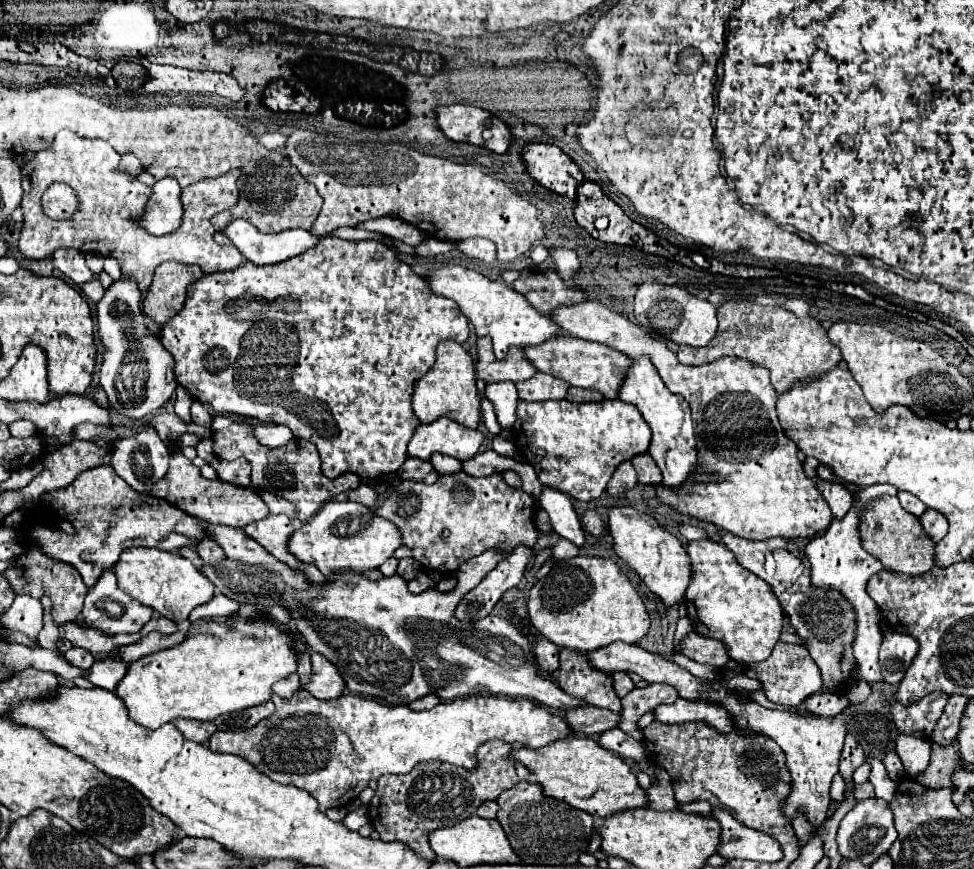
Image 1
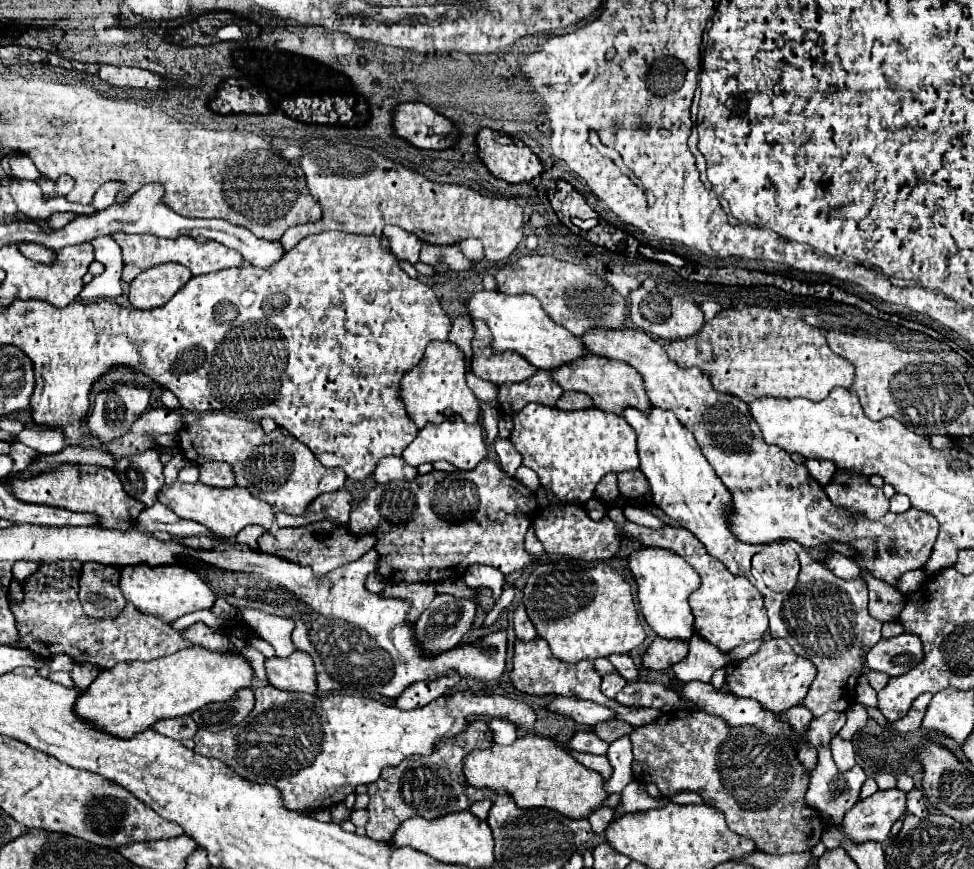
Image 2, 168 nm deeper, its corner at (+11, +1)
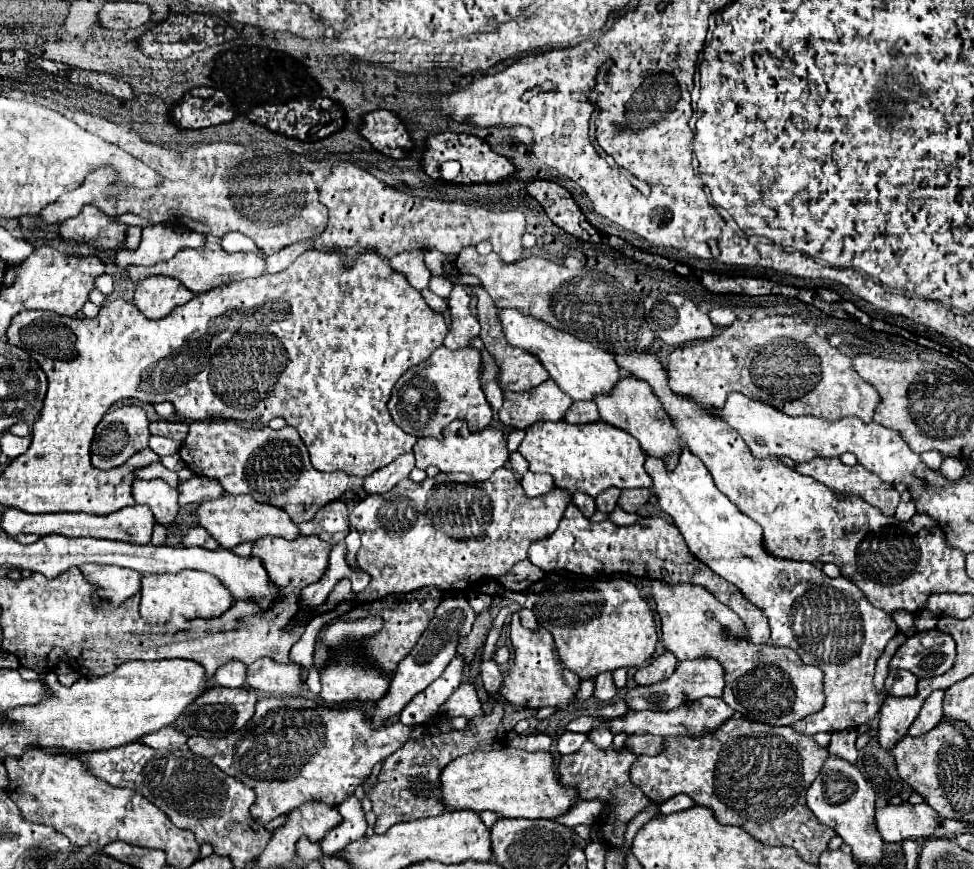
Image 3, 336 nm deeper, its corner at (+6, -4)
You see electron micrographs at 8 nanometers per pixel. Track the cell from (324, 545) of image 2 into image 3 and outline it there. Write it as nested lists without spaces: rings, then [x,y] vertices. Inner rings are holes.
[[[261,537],[253,543],[251,557],[259,557],[265,565],[265,571],[269,573],[269,581],[277,585],[281,591],[301,591],[303,587],[311,585],[313,581],[319,581],[321,575],[327,569],[329,563],[329,543],[321,541],[319,537],[297,537],[293,541],[281,539],[281,537]]]

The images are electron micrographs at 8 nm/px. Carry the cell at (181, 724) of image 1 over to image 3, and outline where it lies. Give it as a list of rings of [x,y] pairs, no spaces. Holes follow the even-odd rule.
[[[163,727],[155,733],[149,733],[147,737],[141,737],[139,741],[143,745],[149,745],[151,749],[179,749],[187,741],[187,737],[173,727]]]

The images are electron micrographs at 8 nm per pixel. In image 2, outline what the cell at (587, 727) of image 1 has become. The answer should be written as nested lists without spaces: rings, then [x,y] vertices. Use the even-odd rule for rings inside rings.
[[[612,718],[612,720],[604,722],[604,724],[594,724],[594,726],[592,726],[592,732],[594,732],[596,736],[600,736],[602,740],[606,740],[606,742],[614,742],[614,740],[620,738],[620,736],[630,734],[632,730],[634,730],[634,728],[632,728],[628,722],[618,720],[618,718]]]

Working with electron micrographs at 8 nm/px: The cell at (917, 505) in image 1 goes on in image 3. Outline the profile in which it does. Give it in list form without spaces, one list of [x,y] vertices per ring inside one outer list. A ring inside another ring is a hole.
[[[907,501],[907,503],[899,503],[899,507],[897,507],[897,511],[895,511],[895,517],[897,517],[899,521],[909,521],[915,513],[917,513],[917,509],[915,509],[913,501]]]

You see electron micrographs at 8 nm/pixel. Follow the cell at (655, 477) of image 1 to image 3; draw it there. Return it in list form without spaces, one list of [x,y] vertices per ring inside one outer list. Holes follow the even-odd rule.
[[[623,489],[619,497],[619,507],[627,513],[637,513],[641,505],[645,505],[651,497],[649,489]]]

